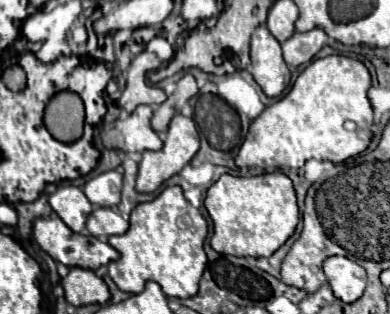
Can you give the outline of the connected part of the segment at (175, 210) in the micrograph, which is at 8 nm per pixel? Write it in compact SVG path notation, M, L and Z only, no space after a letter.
M166 187L156 199L134 207L130 213L130 229L124 235L110 237L108 243L120 253L120 257L108 263L108 273L118 289L126 293L140 293L146 281L156 281L168 297L194 297L206 269L206 235L208 223L200 209L188 203L182 187Z

